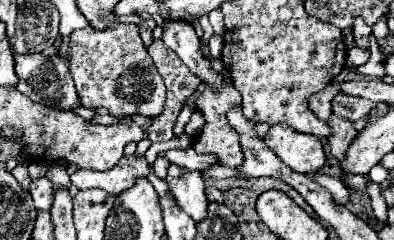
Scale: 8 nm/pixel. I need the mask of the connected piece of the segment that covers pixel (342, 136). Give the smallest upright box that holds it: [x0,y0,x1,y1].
[328,117,354,161]

